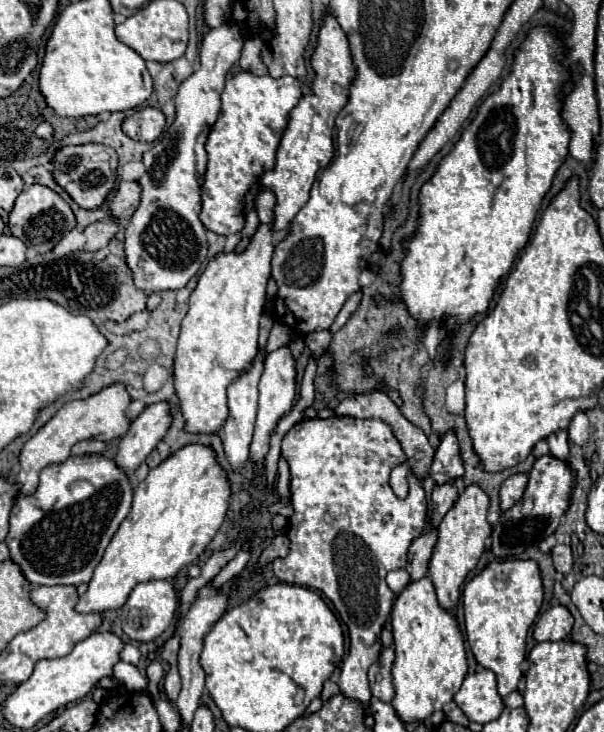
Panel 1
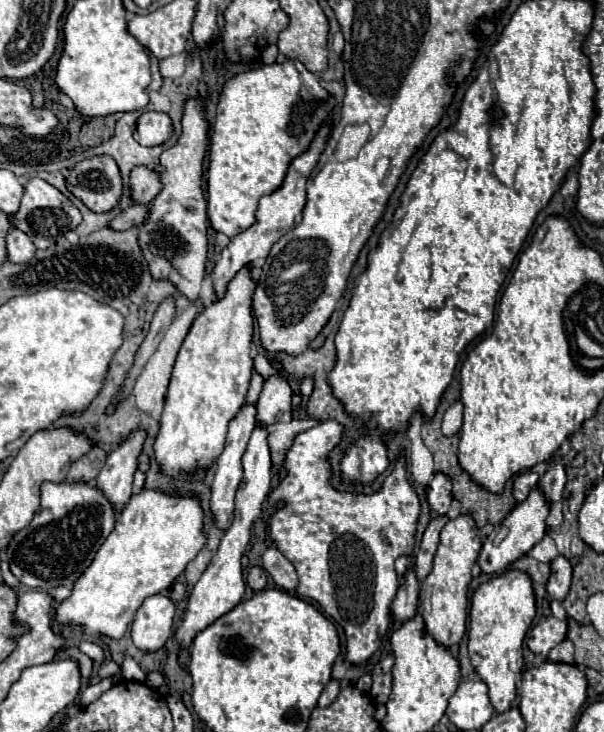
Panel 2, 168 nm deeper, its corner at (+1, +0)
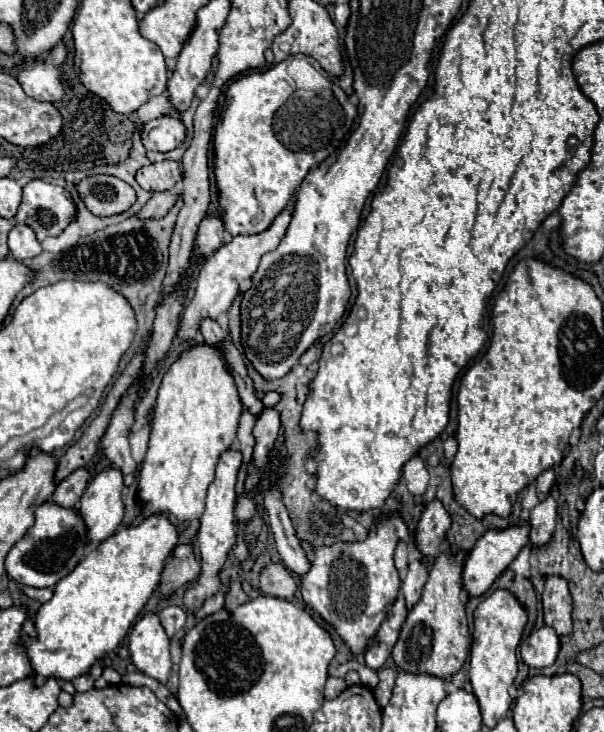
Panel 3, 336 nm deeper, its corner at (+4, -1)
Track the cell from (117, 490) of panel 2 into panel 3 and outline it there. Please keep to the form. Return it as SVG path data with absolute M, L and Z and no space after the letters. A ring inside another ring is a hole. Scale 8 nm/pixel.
M117 468L99 472L79 500L79 512L87 524L87 538L93 544L111 536L123 520L123 474Z

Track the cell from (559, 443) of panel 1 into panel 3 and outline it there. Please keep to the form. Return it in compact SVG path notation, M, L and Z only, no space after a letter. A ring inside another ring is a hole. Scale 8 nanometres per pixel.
M545 498L539 502L531 512L529 512L529 546L531 548L541 548L545 546L553 532L555 532L555 522L557 522L557 504L553 498Z

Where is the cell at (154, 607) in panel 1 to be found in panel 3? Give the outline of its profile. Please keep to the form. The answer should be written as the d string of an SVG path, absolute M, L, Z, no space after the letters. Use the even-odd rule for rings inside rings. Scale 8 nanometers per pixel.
M145 614L129 634L131 662L145 676L165 684L171 676L173 662L169 658L169 638L155 614Z

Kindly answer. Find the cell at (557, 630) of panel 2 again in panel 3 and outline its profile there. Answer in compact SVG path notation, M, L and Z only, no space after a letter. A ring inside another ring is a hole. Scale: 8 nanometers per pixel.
M543 626L535 630L525 642L519 646L519 654L529 668L545 668L551 666L559 652L559 638L553 628Z

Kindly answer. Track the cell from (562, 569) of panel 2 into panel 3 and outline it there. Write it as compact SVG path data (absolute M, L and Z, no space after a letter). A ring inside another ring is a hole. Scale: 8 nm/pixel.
M549 576L545 580L545 590L543 590L545 626L551 626L559 638L571 634L573 630L571 610L573 610L573 602L567 582L559 576Z

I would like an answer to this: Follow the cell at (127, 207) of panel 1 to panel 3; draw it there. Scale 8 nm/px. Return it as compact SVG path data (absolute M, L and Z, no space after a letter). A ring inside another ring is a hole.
M173 160L157 162L157 164L151 164L151 166L145 166L137 172L139 186L149 190L149 192L173 190L181 180L183 180L181 164L173 162Z

